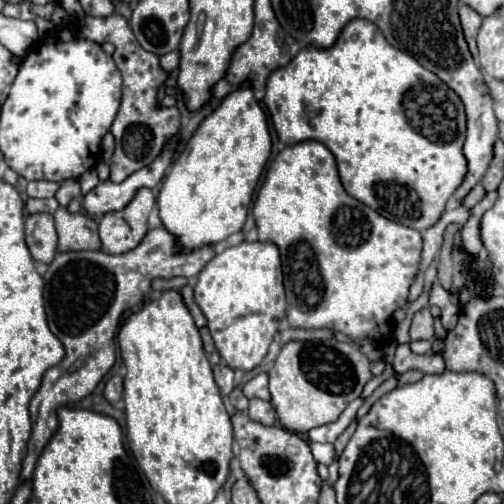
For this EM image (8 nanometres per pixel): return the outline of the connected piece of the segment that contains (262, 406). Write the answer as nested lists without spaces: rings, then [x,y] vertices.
[[[250,400],[250,408],[248,408],[248,416],[254,420],[254,422],[260,422],[264,426],[272,426],[276,424],[276,412],[272,408],[270,402],[264,402],[264,400]]]

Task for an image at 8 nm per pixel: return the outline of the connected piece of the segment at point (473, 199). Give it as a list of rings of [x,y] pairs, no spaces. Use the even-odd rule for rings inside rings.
[[[476,184],[476,186],[474,186],[474,190],[464,198],[464,202],[462,202],[462,204],[464,204],[466,208],[472,208],[472,206],[476,206],[484,196],[486,196],[484,186],[482,186],[482,184]]]

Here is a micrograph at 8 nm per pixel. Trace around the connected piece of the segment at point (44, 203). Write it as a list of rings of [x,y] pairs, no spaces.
[[[28,198],[26,200],[26,210],[30,214],[36,214],[36,212],[54,214],[58,210],[58,200],[56,198]]]

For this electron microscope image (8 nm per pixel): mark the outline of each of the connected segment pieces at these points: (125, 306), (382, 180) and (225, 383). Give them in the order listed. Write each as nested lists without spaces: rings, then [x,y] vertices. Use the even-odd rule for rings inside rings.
[[[166,228],[148,230],[142,242],[130,252],[112,256],[106,252],[58,252],[48,272],[44,274],[44,300],[50,330],[64,344],[64,358],[58,366],[50,368],[42,386],[30,400],[32,436],[28,442],[28,454],[22,464],[22,480],[30,480],[36,460],[52,434],[58,428],[58,408],[80,402],[94,392],[96,384],[106,376],[116,360],[114,334],[126,310],[142,306],[146,292],[150,292],[152,278],[176,278],[198,276],[198,272],[214,256],[214,246],[202,246],[192,252],[182,252],[176,236]]]
[[[356,18],[348,22],[332,48],[320,50],[308,46],[294,56],[290,64],[274,70],[266,84],[264,104],[284,144],[298,144],[304,140],[322,142],[336,156],[346,192],[402,226],[414,230],[434,226],[448,198],[466,176],[468,164],[462,154],[466,114],[460,96],[436,74],[420,66],[410,54],[390,46],[370,20]]]
[[[222,360],[218,366],[214,366],[214,378],[222,396],[228,396],[234,388],[234,370]]]

